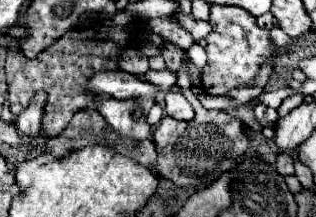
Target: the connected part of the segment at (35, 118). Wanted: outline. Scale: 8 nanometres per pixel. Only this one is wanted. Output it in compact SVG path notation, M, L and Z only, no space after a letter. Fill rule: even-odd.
M38 92L36 96L32 96L32 102L28 104L28 108L16 116L16 128L20 128L30 138L38 138L38 132L42 126L44 106L46 106L44 92Z

